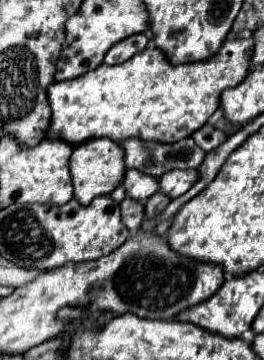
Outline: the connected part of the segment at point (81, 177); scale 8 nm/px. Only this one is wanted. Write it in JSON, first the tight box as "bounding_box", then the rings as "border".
{"bounding_box":[69,138,125,204],"border":[[[93,138],[89,142],[83,142],[73,148],[73,154],[69,158],[69,172],[73,178],[73,188],[75,188],[75,198],[81,204],[89,204],[95,196],[111,194],[115,186],[123,180],[125,176],[125,162],[123,162],[123,148],[115,144],[109,138]]]}

